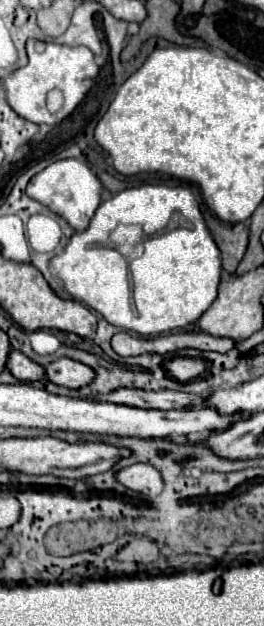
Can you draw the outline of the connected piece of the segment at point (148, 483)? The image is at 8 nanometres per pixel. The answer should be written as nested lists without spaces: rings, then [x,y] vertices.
[[[134,463],[130,467],[124,467],[116,473],[116,479],[124,487],[144,495],[158,495],[164,485],[160,473],[148,463]]]

